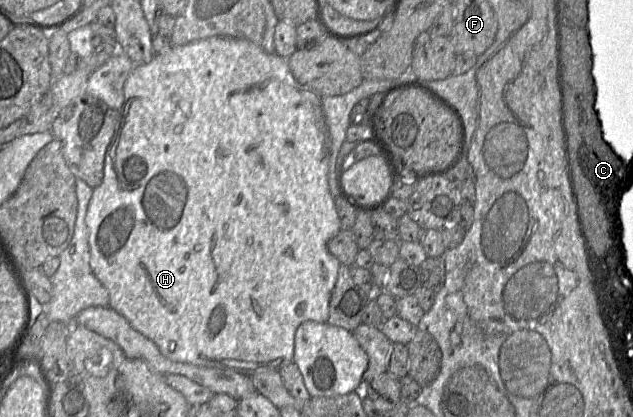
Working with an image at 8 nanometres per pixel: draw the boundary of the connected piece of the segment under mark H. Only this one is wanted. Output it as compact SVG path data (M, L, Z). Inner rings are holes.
M214 36L186 45L173 46L166 53L155 54L150 62L135 65L124 84L124 105L120 111L118 128L106 151L103 181L93 190L86 215L86 224L89 228L90 266L96 278L109 291L109 306L123 315L136 330L151 339L164 356L176 362L234 369L242 373L252 373L258 369L279 370L293 362L295 332L298 326L306 321L325 323L328 320L330 295L340 267L338 259L327 249L330 239L341 230L340 219L328 184L331 152L332 140L322 110L322 96L297 83L289 69L287 58L276 53L268 54L249 40Z

